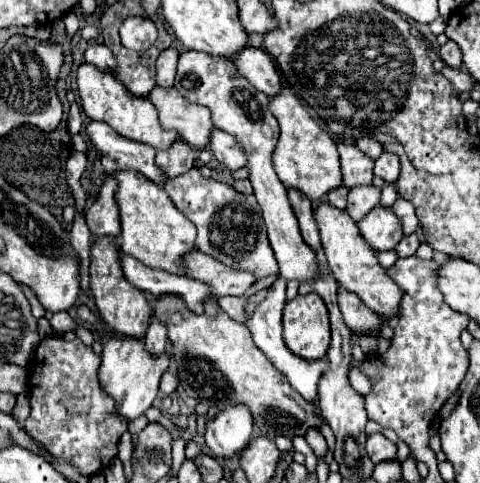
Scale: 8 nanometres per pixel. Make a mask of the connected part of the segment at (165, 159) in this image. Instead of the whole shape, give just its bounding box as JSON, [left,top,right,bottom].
[155,139,195,177]

